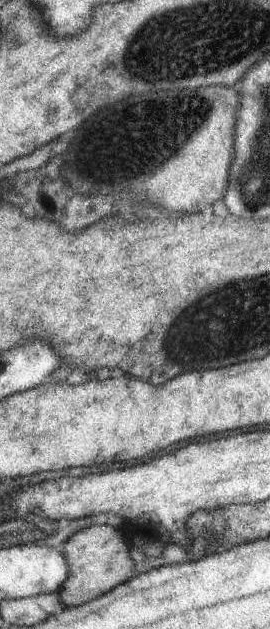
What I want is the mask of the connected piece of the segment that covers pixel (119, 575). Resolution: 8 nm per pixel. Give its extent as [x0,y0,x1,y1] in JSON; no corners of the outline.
[58,524,137,608]

